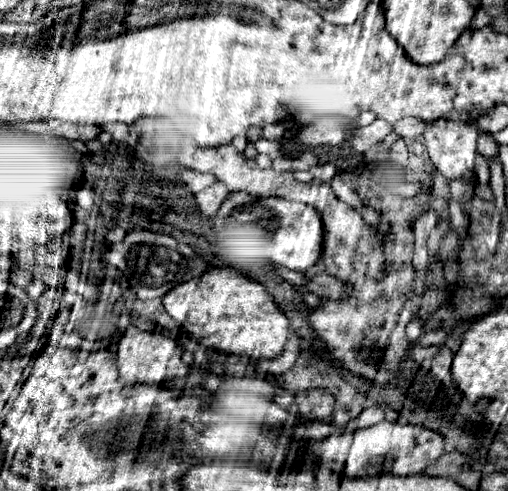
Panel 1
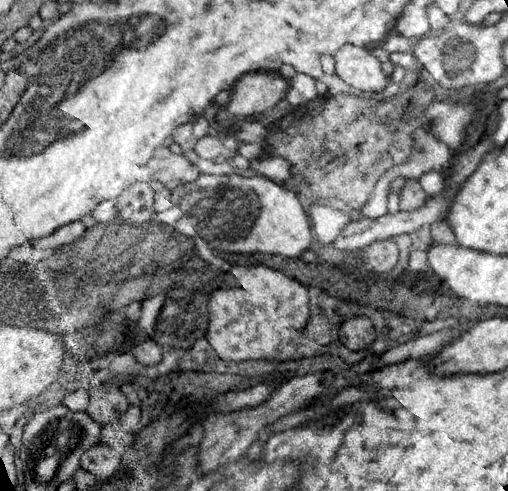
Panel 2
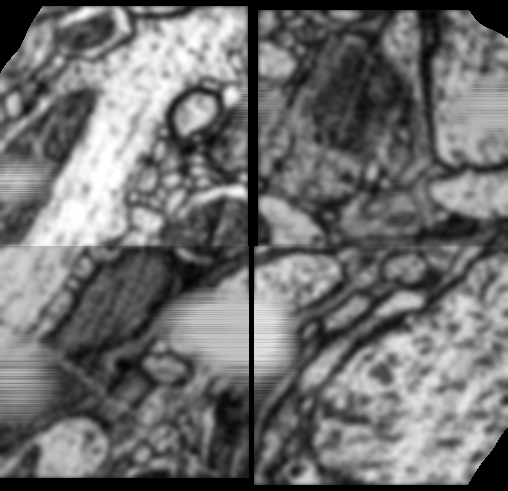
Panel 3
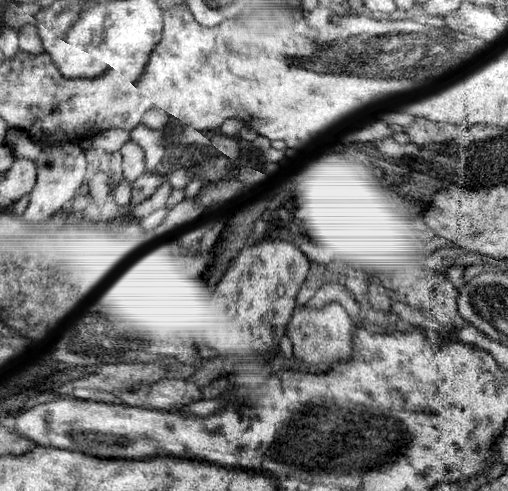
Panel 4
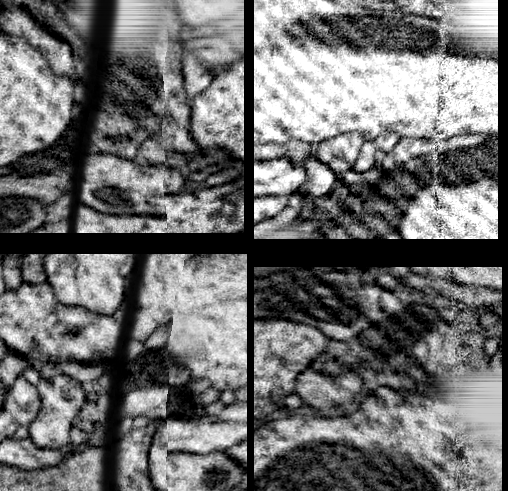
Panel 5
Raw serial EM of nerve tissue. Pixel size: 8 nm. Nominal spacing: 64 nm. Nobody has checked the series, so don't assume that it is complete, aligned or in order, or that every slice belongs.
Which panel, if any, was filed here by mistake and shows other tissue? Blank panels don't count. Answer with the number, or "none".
none

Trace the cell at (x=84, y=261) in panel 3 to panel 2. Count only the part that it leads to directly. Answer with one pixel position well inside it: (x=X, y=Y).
(x=105, y=213)

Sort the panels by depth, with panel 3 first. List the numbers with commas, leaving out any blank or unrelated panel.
3, 2, 1, 4, 5

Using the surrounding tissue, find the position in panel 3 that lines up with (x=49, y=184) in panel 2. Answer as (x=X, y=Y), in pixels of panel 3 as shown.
(x=20, y=277)

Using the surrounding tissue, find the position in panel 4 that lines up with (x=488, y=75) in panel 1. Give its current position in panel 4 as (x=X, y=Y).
(x=23, y=95)

